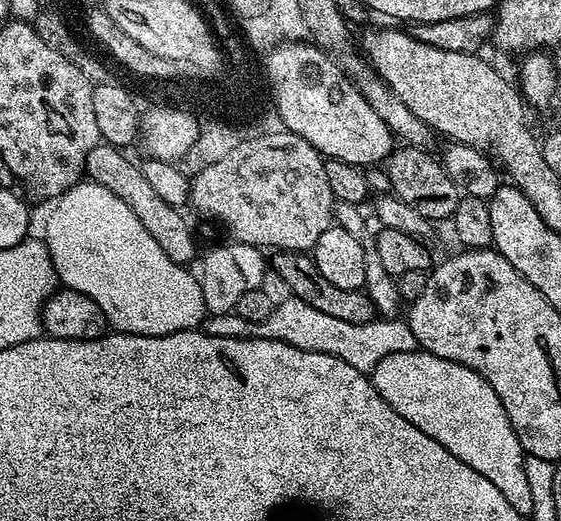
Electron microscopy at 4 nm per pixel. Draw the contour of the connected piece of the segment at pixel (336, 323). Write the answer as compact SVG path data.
M288 295L287 300L279 300L274 310L261 322L245 322L245 318L234 314L211 314L204 319L201 328L202 331L211 336L259 336L263 340L280 340L289 346L297 346L297 350L313 350L321 354L333 354L333 358L341 358L341 362L349 362L353 370L361 370L370 374L389 354L401 354L402 352L414 352L417 345L415 335L406 319L403 318L376 318L365 322L364 324L354 324L353 322L342 321L341 318L332 318L330 314L324 314L321 310L316 310L305 302L301 302L296 296Z

